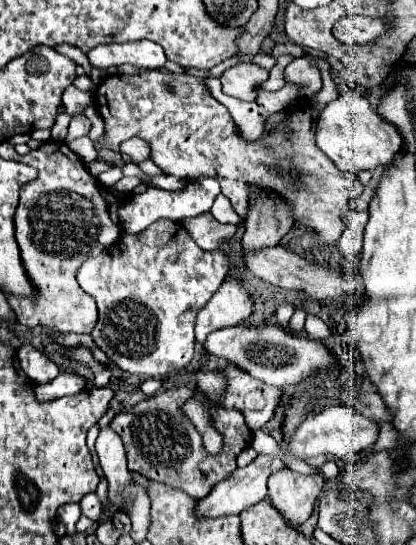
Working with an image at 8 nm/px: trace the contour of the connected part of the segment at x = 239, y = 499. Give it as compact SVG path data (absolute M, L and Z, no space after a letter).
M258 456L252 464L248 464L244 468L236 468L228 478L218 482L218 486L214 486L214 490L206 498L198 500L198 504L194 508L196 518L222 518L222 516L230 516L230 514L240 514L242 510L264 500L268 496L268 488L266 488L268 476L282 466L286 466L286 464L278 456Z

